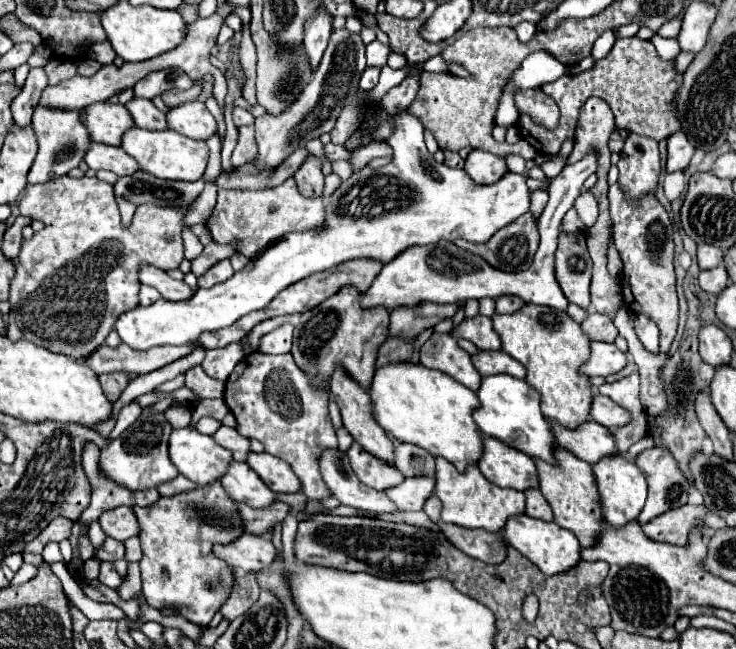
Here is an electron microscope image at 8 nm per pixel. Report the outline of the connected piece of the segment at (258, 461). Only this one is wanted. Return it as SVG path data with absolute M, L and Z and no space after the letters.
M251 452L247 464L259 474L259 478L277 494L293 494L301 490L301 480L295 476L291 466L271 454Z

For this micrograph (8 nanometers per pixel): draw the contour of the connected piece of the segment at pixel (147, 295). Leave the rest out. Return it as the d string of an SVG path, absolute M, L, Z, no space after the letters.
M141 286L139 298L141 298L141 306L151 306L155 300L161 300L161 294L149 286Z

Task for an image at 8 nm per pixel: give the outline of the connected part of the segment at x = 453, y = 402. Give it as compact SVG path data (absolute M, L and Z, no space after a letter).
M389 364L375 370L369 394L377 422L399 442L415 444L433 456L445 458L459 472L465 472L469 464L477 464L483 456L483 434L473 420L473 412L479 408L477 394L447 374L421 364Z

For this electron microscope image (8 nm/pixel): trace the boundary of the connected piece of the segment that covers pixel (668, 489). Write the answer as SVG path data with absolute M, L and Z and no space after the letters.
M659 446L643 450L637 456L637 466L641 472L645 472L645 478L649 482L649 498L643 512L639 514L639 524L647 524L653 520L653 516L687 504L689 482L669 450L663 450Z

